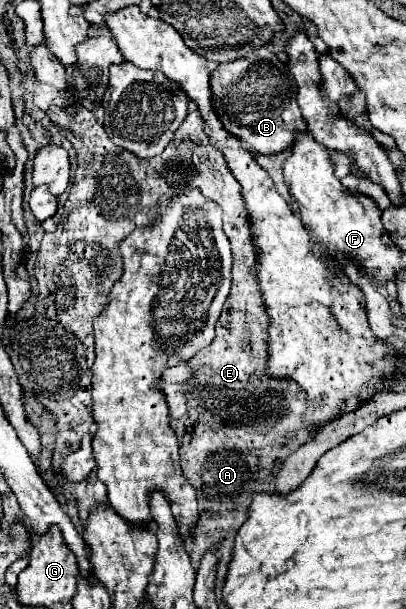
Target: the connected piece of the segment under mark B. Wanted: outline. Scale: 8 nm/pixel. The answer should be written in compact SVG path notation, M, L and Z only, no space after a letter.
M267 47L253 49L247 57L219 65L213 71L213 101L227 131L261 155L289 149L297 133L307 129L299 105L295 105L295 79Z

